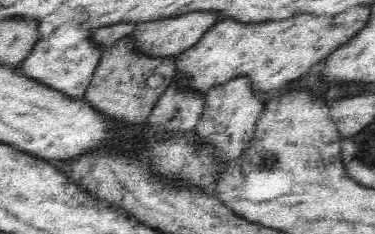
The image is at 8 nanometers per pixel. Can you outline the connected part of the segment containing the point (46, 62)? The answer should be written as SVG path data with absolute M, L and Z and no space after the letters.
M63 25L63 29L55 29L47 41L39 41L17 71L28 80L51 88L68 99L83 100L100 62L101 53L103 51L92 43L91 33L83 33L83 29L67 29L67 25Z

